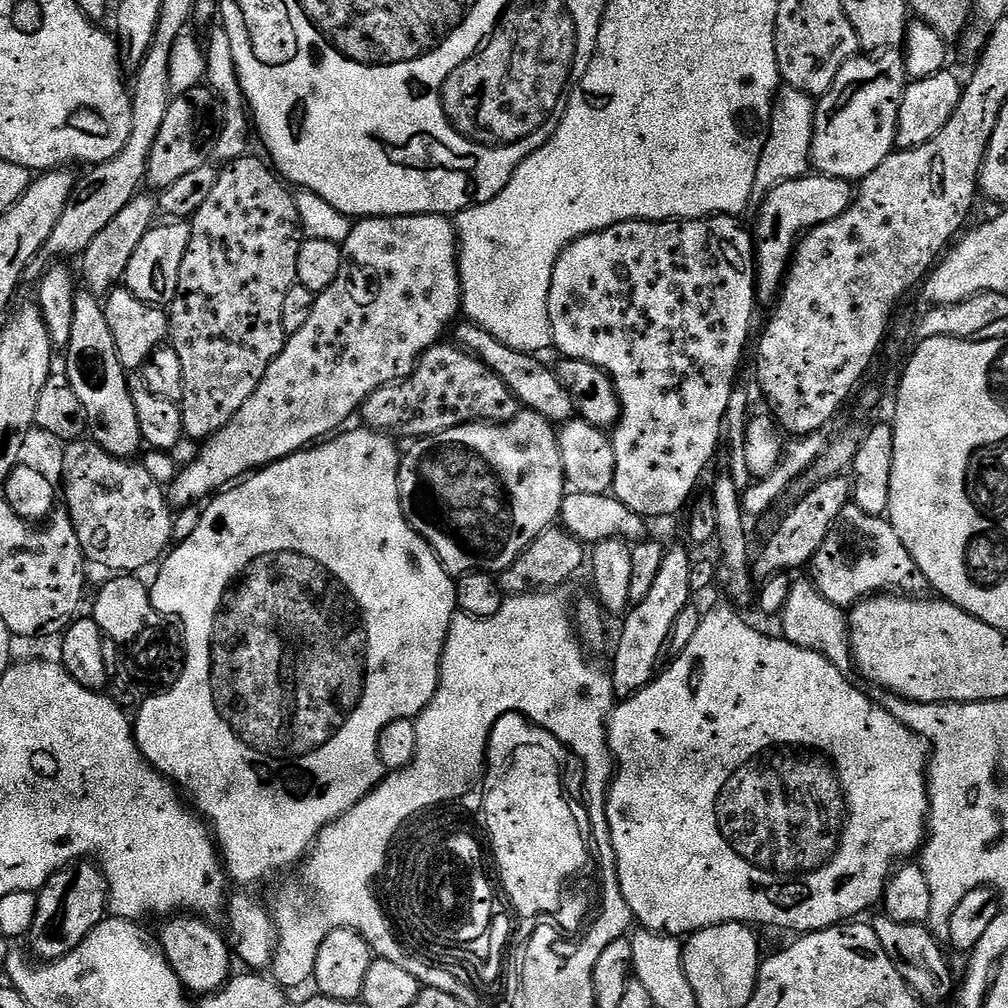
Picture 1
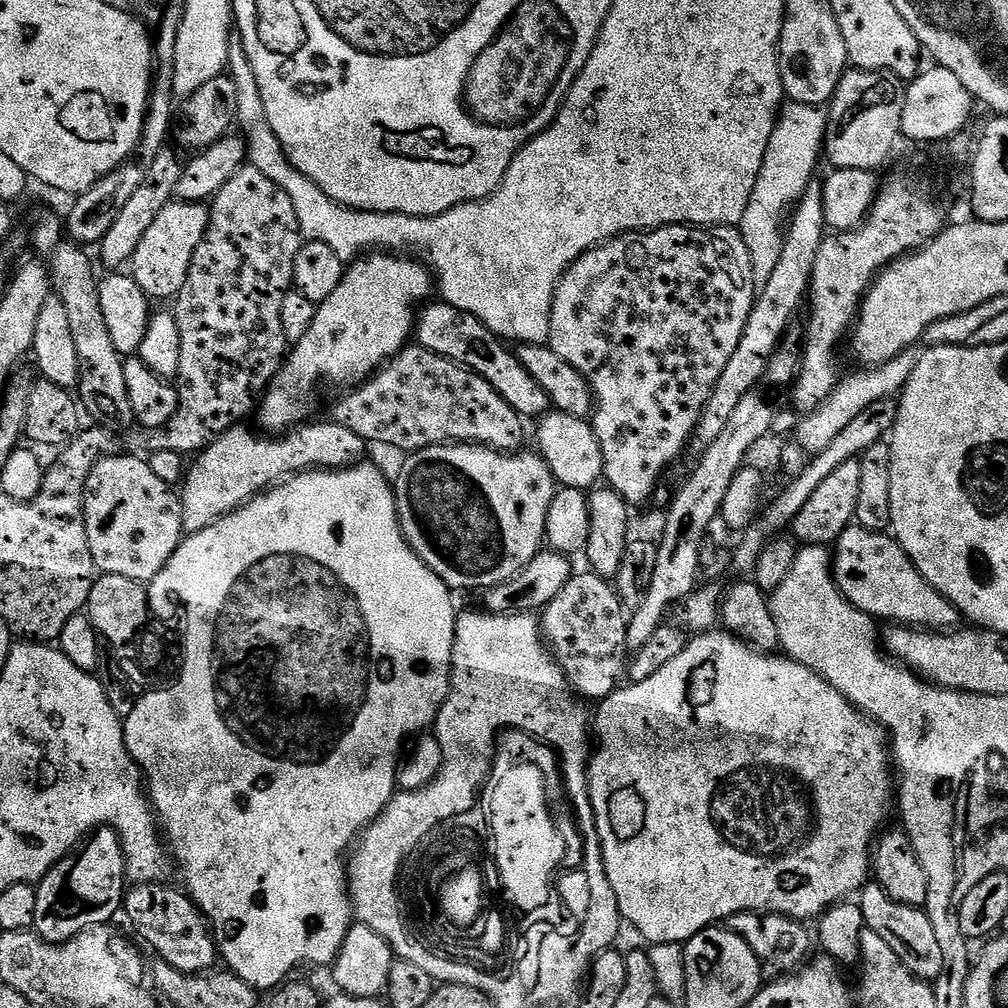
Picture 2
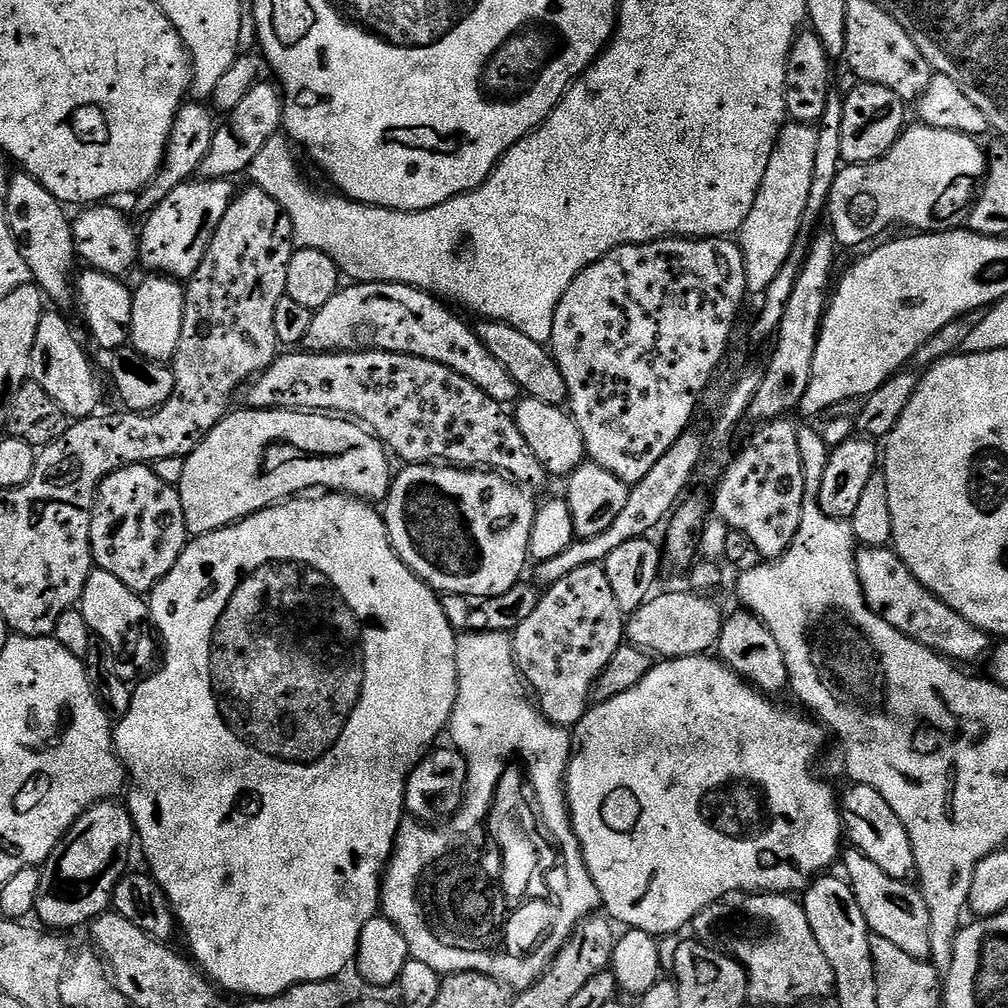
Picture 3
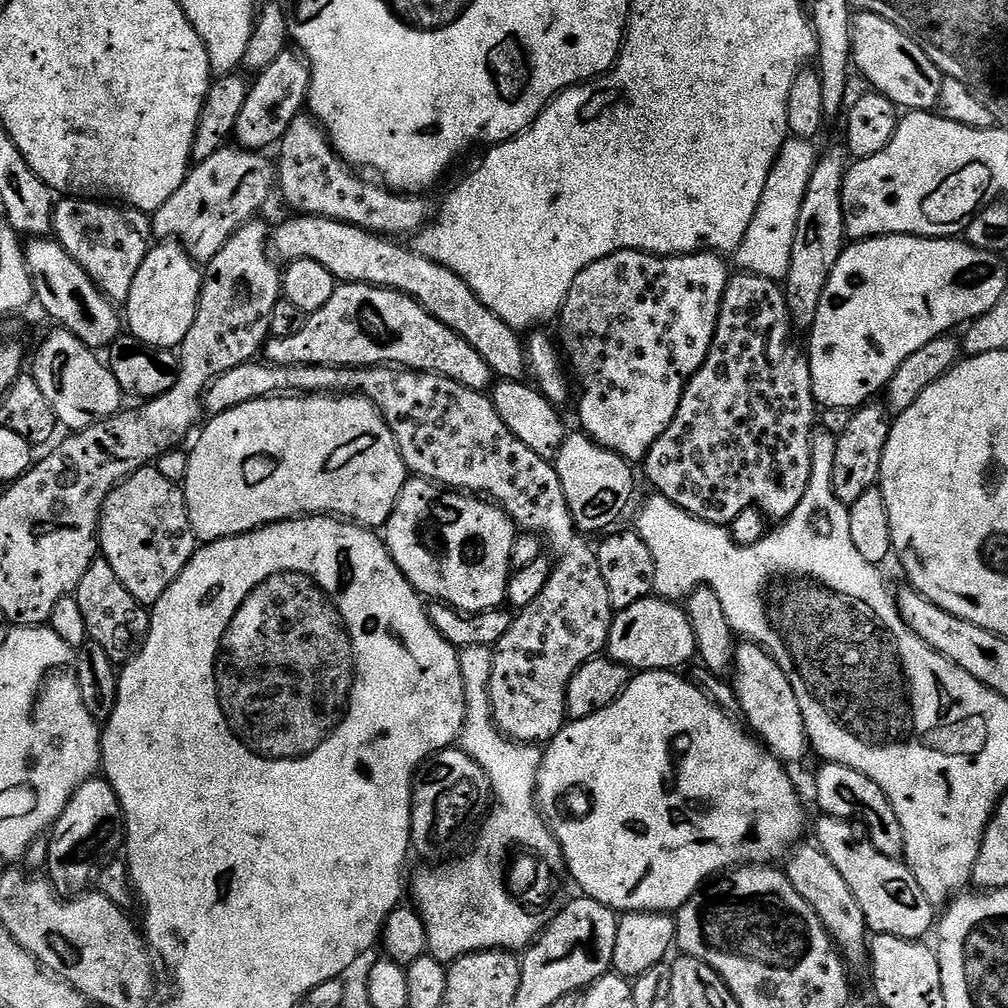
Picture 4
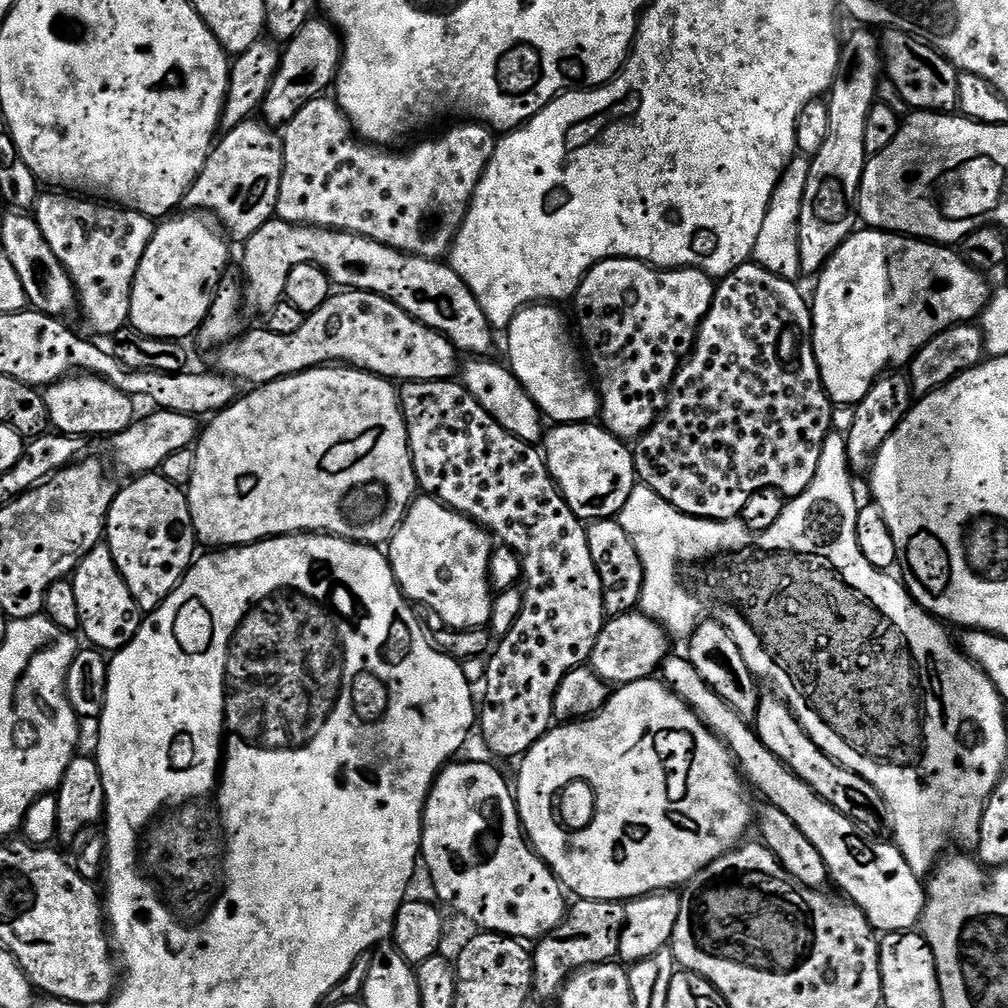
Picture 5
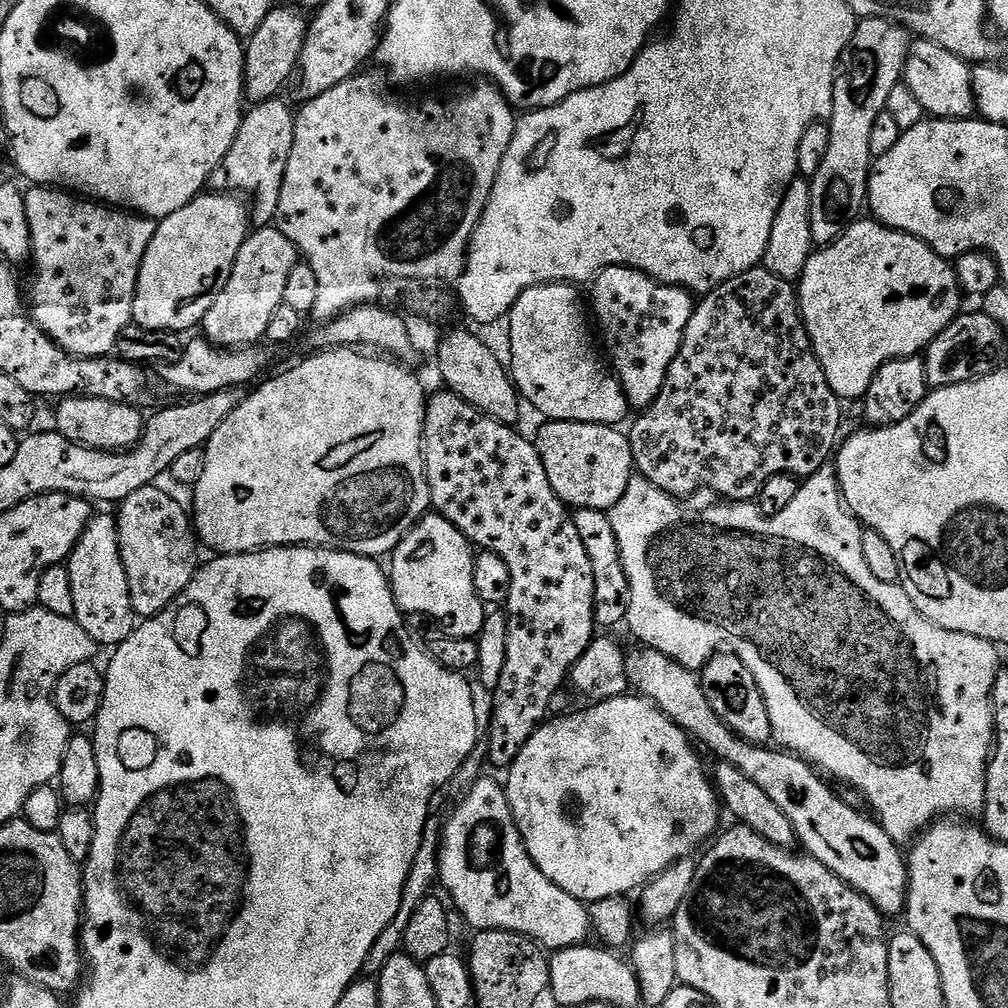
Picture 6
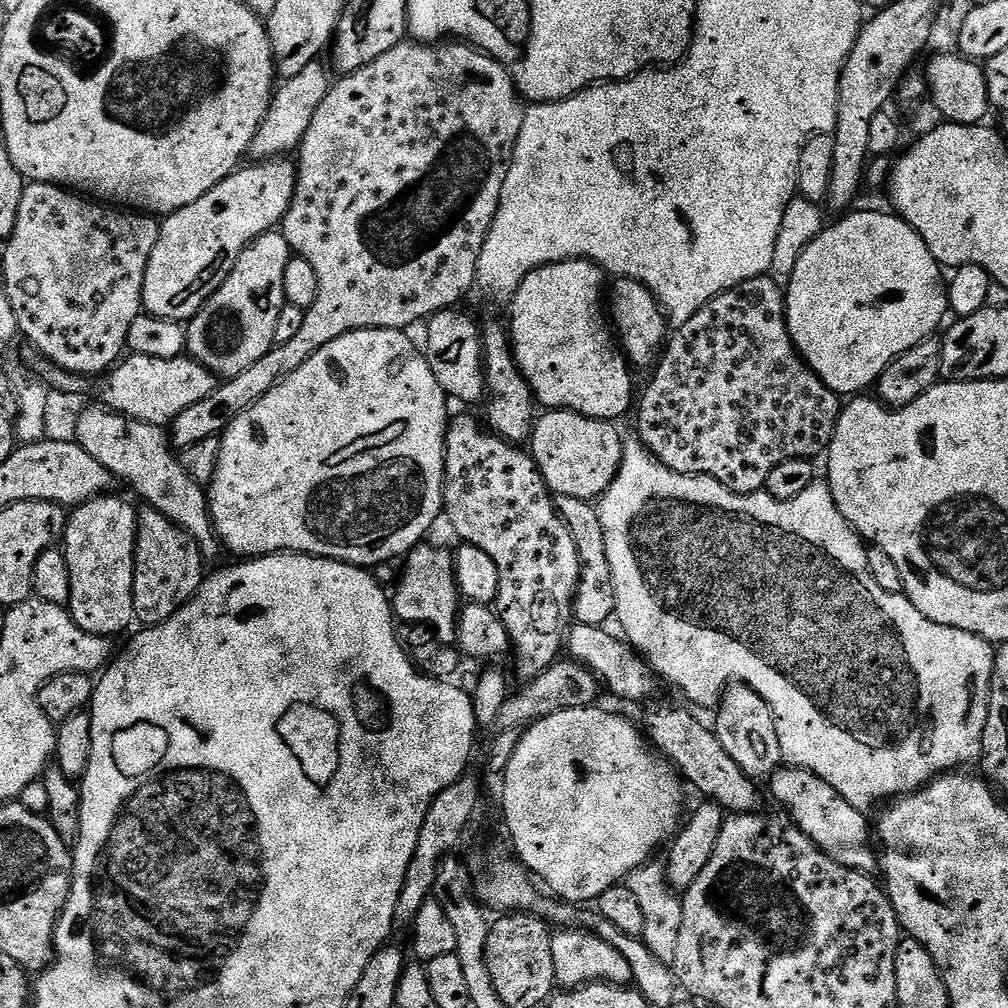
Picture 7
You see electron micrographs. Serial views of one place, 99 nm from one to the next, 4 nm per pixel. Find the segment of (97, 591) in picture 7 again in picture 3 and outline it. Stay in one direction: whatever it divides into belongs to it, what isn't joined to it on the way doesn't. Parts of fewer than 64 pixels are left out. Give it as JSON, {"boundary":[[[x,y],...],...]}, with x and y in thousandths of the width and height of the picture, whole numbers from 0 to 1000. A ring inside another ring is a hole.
{"boundary":[[[92,565],[77,602],[92,632],[98,638],[100,635],[109,646],[120,647],[125,653],[130,652],[137,637],[141,637],[146,624],[143,622],[149,619],[148,596],[140,588],[129,585],[129,581],[117,577],[117,573],[108,567]]]}

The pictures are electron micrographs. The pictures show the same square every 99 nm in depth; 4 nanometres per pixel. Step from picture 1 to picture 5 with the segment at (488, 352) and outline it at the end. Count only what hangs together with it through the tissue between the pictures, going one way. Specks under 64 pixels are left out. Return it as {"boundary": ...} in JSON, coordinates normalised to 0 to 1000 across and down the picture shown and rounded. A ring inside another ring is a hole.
{"boundary":[[[334,289],[326,294],[323,300],[319,300],[315,308],[305,311],[300,324],[292,331],[272,331],[265,323],[249,325],[247,324],[235,337],[229,337],[227,341],[219,341],[213,350],[213,353],[215,352],[213,364],[221,372],[229,373],[235,379],[243,377],[246,383],[267,381],[309,365],[332,361],[359,365],[362,369],[369,369],[372,373],[380,373],[382,377],[390,379],[446,377],[453,372],[458,361],[452,344],[440,332],[424,325],[419,319],[403,312],[403,308],[370,290]]]}

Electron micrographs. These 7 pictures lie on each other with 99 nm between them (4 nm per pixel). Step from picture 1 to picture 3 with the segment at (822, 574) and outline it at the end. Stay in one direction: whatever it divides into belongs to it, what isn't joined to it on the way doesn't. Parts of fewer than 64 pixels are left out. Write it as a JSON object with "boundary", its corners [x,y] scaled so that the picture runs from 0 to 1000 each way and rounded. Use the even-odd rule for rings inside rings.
{"boundary":[[[854,543],[849,549],[849,568],[855,581],[855,589],[863,602],[872,607],[873,612],[879,617],[883,617],[883,621],[907,633],[907,637],[953,660],[960,659],[963,655],[972,655],[976,650],[977,654],[981,650],[981,628],[974,623],[968,623],[941,599],[931,594],[922,583],[915,581],[915,577],[907,573],[905,566],[884,543]]]}

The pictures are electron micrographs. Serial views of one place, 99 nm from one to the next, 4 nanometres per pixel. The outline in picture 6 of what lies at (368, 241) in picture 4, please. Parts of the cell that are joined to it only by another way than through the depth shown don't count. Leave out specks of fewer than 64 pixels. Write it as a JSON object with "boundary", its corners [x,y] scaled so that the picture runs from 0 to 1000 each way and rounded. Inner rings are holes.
{"boundary":[[[258,224],[247,229],[246,235],[240,240],[240,248],[236,248],[236,256],[220,292],[212,296],[212,304],[208,304],[204,312],[200,322],[201,332],[218,345],[257,342],[262,337],[264,327],[268,324],[268,314],[272,312],[272,305],[266,302],[266,294],[281,295],[284,276],[288,276],[288,268],[292,268],[295,261],[294,242],[288,240],[284,232],[272,224]]]}

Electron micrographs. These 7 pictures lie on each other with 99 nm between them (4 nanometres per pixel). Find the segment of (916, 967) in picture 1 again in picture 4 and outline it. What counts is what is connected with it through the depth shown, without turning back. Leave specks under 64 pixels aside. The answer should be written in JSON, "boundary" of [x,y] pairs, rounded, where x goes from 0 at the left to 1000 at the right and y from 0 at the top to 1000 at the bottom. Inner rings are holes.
{"boundary":[[[818,809],[813,813],[809,836],[817,844],[819,851],[827,855],[831,867],[839,871],[839,879],[847,883],[847,891],[851,891],[851,899],[855,899],[855,907],[862,922],[869,927],[916,934],[917,928],[927,921],[927,899],[919,887],[915,887],[915,879],[911,879],[907,867],[896,852],[875,847],[863,835],[860,824],[845,813],[828,813],[827,811]]]}

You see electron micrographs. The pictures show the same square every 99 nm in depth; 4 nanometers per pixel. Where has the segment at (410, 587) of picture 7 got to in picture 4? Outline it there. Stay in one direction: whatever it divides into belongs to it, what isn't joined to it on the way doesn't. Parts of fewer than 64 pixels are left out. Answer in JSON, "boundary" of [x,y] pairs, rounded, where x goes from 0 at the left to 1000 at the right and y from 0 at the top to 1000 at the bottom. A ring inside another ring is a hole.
{"boundary":[[[407,474],[379,525],[385,549],[399,569],[418,592],[444,599],[456,607],[471,609],[497,602],[504,593],[504,572],[508,570],[508,547],[514,533],[512,517],[504,513],[497,501],[471,490],[445,486],[430,477]]]}

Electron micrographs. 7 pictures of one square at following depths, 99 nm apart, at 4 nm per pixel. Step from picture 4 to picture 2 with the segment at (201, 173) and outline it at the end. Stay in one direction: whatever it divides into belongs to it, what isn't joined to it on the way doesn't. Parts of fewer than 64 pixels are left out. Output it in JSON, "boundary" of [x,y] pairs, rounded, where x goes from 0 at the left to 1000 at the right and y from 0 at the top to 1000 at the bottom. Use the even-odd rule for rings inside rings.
{"boundary":[[[175,198],[153,216],[149,228],[141,232],[141,240],[137,240],[137,248],[133,248],[129,259],[129,272],[141,284],[141,288],[152,299],[170,299],[185,284],[185,272],[188,268],[188,256],[192,256],[192,248],[196,248],[196,240],[200,240],[200,232],[206,223],[205,201],[187,202],[184,198]]]}

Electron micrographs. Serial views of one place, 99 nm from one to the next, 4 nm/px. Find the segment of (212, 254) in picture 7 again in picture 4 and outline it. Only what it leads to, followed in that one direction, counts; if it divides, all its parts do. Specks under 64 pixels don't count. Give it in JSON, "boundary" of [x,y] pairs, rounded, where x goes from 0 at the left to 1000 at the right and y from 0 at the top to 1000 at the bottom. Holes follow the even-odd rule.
{"boundary":[[[159,240],[148,245],[137,272],[133,272],[133,284],[129,284],[125,299],[126,328],[154,345],[178,346],[185,331],[188,331],[188,323],[192,323],[199,285],[199,263],[189,258],[180,242]]]}

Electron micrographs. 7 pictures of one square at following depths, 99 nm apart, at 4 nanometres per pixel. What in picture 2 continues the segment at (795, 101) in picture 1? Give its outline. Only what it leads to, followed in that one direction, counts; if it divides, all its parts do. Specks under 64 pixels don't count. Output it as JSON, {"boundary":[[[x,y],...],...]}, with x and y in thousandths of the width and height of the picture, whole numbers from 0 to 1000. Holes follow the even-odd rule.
{"boundary":[[[782,101],[774,108],[770,117],[768,133],[764,133],[764,145],[760,145],[760,157],[756,157],[756,169],[752,169],[752,177],[748,181],[748,192],[744,192],[744,201],[740,203],[740,212],[736,212],[733,228],[736,240],[740,240],[740,248],[744,248],[744,268],[748,268],[748,284],[754,287],[760,284],[766,269],[769,268],[772,256],[776,253],[778,243],[778,227],[784,211],[794,201],[796,192],[806,182],[813,165],[815,163],[817,151],[817,135],[821,132],[821,111],[813,103],[797,103]]]}

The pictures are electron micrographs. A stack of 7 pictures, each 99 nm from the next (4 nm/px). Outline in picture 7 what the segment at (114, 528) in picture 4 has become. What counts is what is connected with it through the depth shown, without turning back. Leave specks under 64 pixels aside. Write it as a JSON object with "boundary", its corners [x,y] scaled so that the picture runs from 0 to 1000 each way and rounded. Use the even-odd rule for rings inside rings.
{"boundary":[[[146,502],[140,503],[138,505],[135,514],[135,572],[133,573],[133,612],[136,616],[140,615],[140,620],[150,621],[152,619],[160,619],[165,617],[170,611],[178,605],[178,603],[185,598],[184,592],[189,593],[193,591],[194,586],[197,585],[199,579],[202,578],[204,574],[204,566],[202,567],[202,559],[204,559],[204,553],[198,546],[198,540],[192,533],[188,531],[185,526],[181,526],[176,522],[176,520],[157,506],[153,504],[148,504]]]}

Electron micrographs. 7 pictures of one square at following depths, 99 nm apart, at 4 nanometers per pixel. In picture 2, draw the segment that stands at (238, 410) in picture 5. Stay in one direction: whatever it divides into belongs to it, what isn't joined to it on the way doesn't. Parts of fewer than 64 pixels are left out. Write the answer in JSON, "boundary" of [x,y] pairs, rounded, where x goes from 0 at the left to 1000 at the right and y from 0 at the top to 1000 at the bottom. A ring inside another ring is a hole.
{"boundary":[[[307,419],[283,429],[277,435],[266,431],[253,433],[243,423],[226,426],[214,438],[189,457],[178,485],[181,502],[181,522],[184,529],[204,526],[251,492],[279,479],[283,474],[307,466],[328,466],[354,459],[363,444],[363,438],[355,435],[351,427],[332,419],[313,421]]]}

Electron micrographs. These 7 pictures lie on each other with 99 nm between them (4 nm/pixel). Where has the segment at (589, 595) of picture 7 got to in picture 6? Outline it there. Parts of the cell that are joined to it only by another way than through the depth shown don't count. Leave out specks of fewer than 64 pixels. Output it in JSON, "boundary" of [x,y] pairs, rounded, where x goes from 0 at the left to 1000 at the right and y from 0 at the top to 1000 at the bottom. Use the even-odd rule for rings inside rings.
{"boundary":[[[570,505],[567,513],[569,522],[573,522],[573,534],[577,534],[577,542],[581,542],[581,550],[585,550],[585,562],[589,562],[589,613],[592,624],[611,623],[623,614],[625,601],[625,577],[621,573],[621,565],[617,562],[617,550],[613,542],[613,534],[609,530],[607,513],[603,508],[593,506]]]}

